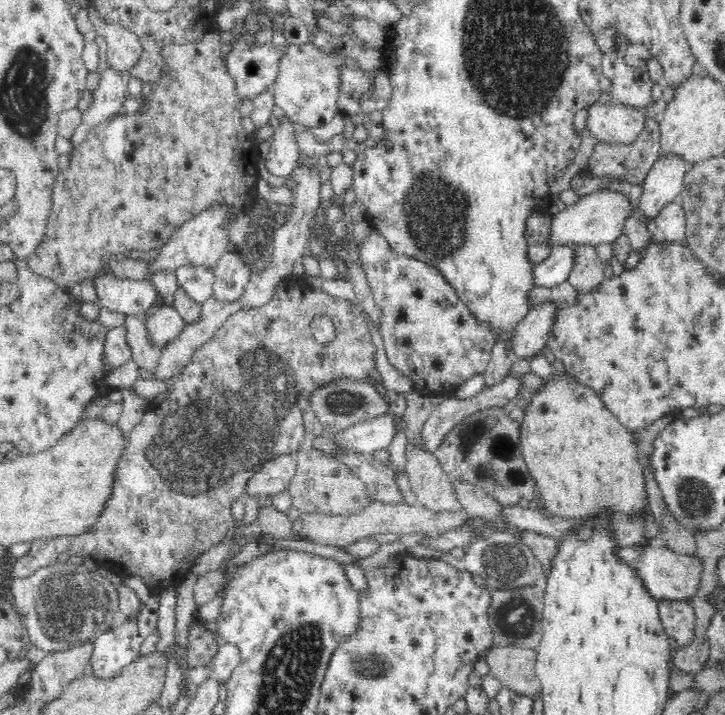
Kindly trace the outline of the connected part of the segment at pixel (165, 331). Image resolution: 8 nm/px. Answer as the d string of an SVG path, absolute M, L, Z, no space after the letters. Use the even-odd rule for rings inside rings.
M168 300L156 305L144 321L150 342L162 347L174 340L187 324Z

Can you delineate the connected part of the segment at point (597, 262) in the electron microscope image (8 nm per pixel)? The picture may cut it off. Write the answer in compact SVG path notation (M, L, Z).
M578 244L574 246L574 264L570 272L569 283L580 293L591 291L605 280L602 260L597 256L592 244Z

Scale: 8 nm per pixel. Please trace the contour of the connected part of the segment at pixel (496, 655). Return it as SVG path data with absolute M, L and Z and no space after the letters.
M494 645L483 654L483 657L486 664L488 664L488 674L497 678L502 687L531 698L534 698L540 692L541 682L535 673L535 660L537 657L535 649L525 649L512 645Z

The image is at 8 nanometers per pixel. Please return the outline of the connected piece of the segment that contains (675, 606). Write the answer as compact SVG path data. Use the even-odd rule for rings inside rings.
M690 601L657 602L661 623L666 634L675 640L680 648L688 646L694 640L695 610Z

